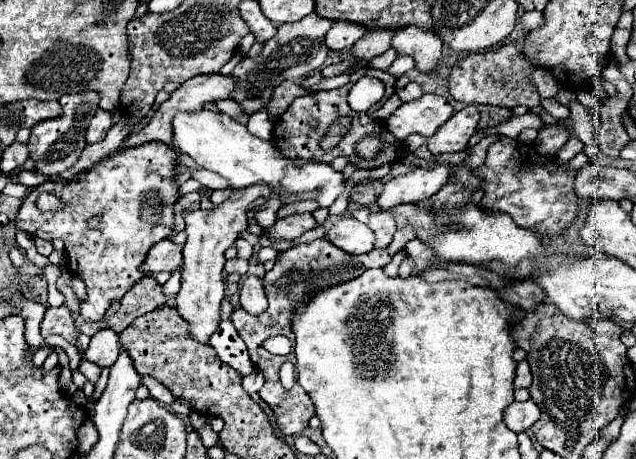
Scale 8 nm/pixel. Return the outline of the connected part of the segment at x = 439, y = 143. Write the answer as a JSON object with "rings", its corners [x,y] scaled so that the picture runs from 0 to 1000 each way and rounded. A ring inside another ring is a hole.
{"rings":[[[747,229],[728,233],[715,246],[690,285],[671,303],[671,320],[681,338],[687,333],[722,333],[734,320],[737,303],[750,290],[753,242]]]}

